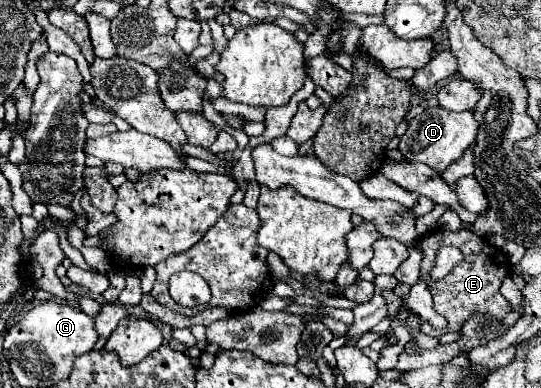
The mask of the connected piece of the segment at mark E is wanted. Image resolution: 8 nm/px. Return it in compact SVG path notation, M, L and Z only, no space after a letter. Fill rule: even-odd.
M433 229L425 235L419 237L417 245L415 245L421 253L421 275L419 279L427 283L431 295L433 295L433 309L437 313L441 313L443 317L447 317L447 327L445 329L435 329L435 337L441 337L443 333L449 331L459 331L459 327L469 321L473 317L473 313L481 313L485 319L497 319L501 321L509 311L511 305L509 301L499 293L501 281L511 273L511 265L509 259L505 257L505 253L495 247L493 243L489 243L483 237L477 237L475 233L467 231L467 229L459 229L459 231L445 231L445 229ZM441 245L453 245L463 253L463 261L445 277L439 281L431 279L431 269L433 269L433 261L437 255L437 249Z

